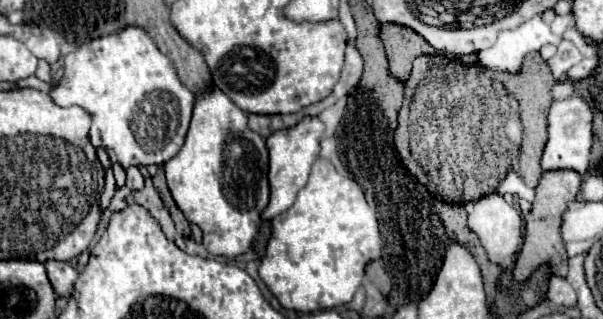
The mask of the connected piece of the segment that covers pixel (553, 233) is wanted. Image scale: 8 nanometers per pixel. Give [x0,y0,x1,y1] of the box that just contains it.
[514,170,582,282]

